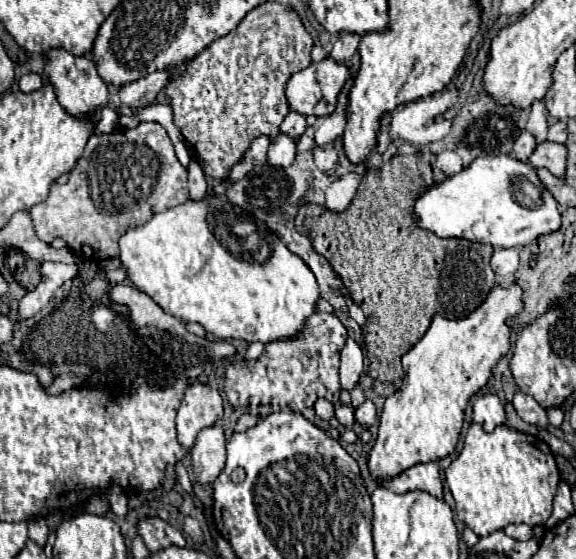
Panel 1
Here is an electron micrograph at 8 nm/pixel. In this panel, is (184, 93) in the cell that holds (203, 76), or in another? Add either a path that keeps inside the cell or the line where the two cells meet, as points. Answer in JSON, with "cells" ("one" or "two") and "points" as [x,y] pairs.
{"cells":"one","points":[[193,84]]}

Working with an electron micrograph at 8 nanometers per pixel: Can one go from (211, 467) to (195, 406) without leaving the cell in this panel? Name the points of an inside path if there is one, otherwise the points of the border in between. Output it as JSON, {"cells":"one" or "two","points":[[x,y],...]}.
{"cells":"two","points":[[189,452],[191,451],[191,448],[194,446],[197,434],[203,428],[213,426],[213,424],[216,424],[218,421],[221,422]]}

